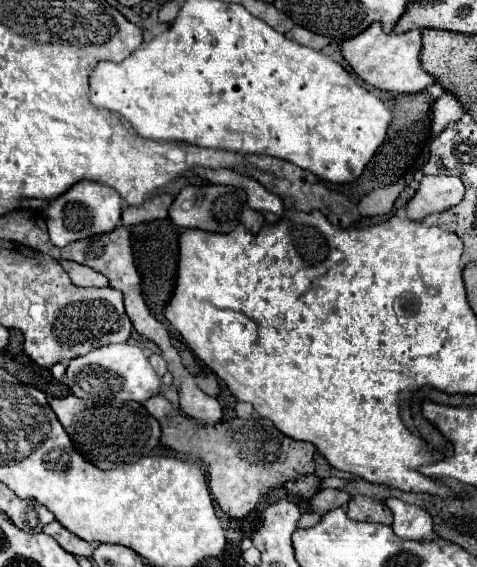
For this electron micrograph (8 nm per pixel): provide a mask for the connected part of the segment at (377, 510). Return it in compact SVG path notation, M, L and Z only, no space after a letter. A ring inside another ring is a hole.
M352 497L348 503L346 515L354 521L370 521L370 523L382 523L392 525L392 511L374 499L368 497Z

